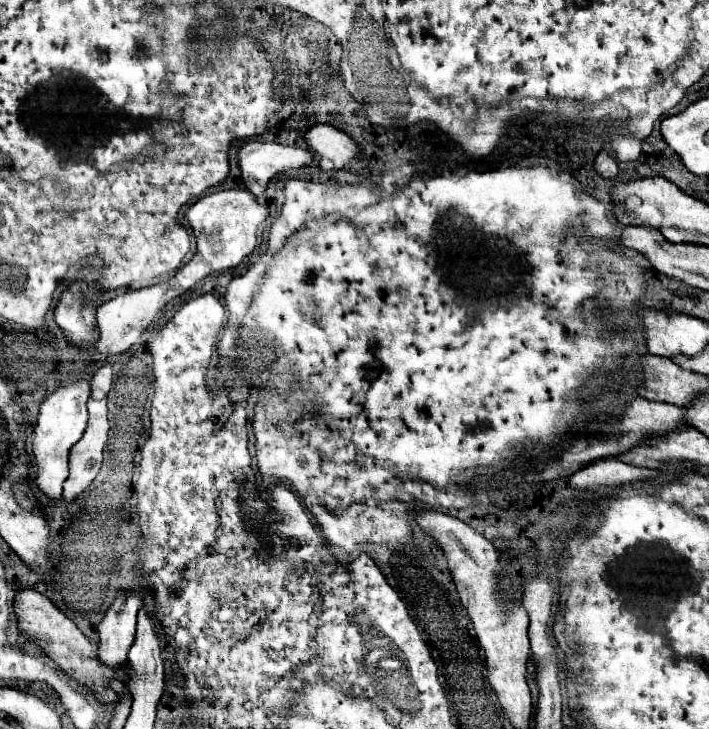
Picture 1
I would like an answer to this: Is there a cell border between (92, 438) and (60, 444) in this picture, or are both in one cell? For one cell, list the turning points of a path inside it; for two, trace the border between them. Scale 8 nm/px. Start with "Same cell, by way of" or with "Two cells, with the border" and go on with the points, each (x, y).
Two cells, with the border (61, 501), (64, 491), (63, 485), (69, 476), (68, 460), (70, 450), (81, 439), (85, 429), (88, 427), (88, 413)

